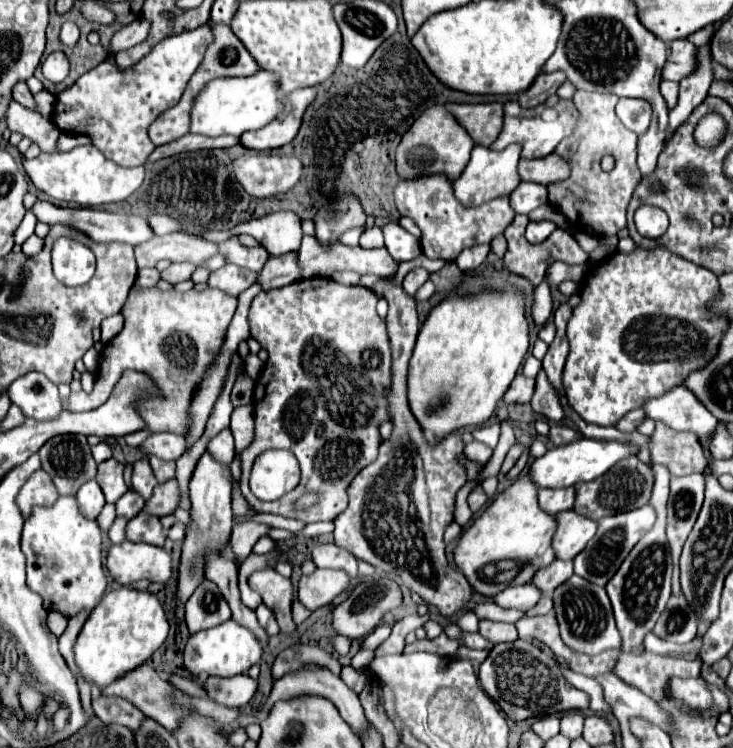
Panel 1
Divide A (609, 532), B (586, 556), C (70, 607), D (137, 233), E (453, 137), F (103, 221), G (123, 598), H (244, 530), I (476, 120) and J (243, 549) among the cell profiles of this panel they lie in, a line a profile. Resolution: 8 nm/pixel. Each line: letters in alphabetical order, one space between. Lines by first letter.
A B
C
D F
E
G
H J
I

